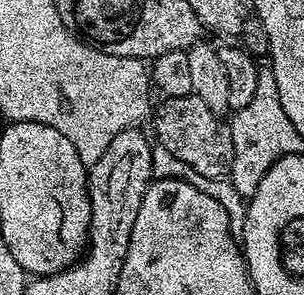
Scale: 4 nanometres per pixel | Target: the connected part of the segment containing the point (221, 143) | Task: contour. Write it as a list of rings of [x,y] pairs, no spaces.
[[[193,93],[184,97],[163,98],[161,102],[154,115],[154,131],[158,134],[159,143],[157,146],[162,146],[184,166],[191,167],[199,175],[199,180],[225,180],[232,169],[234,156],[229,122],[223,116],[212,113],[212,109],[208,109],[208,105],[204,105],[204,101],[200,101],[200,97]]]

